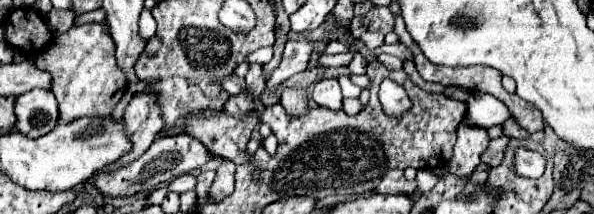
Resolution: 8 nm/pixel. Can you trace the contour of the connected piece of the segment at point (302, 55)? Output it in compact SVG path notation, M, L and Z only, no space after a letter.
M296 37L296 41L294 39L286 41L281 63L271 75L268 89L282 83L284 79L304 71L306 65L308 65L308 59L310 59L310 51L312 51L312 45L302 37Z

